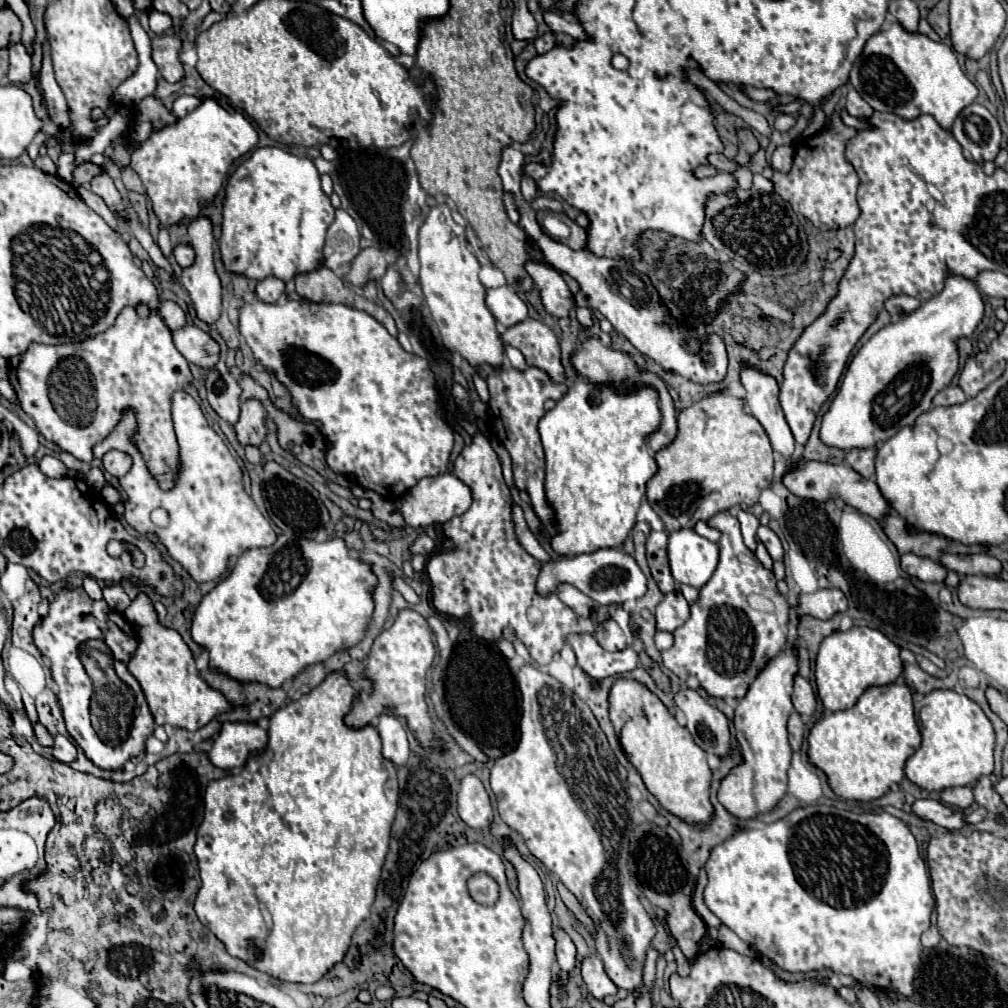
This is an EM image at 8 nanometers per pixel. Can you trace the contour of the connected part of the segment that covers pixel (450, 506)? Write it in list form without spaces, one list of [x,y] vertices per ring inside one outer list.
[[[440,474],[436,478],[422,478],[414,488],[410,488],[402,498],[396,500],[396,506],[402,510],[404,522],[412,530],[422,530],[428,524],[444,524],[454,516],[460,516],[466,512],[472,504],[472,496],[468,486],[460,482],[452,474]]]

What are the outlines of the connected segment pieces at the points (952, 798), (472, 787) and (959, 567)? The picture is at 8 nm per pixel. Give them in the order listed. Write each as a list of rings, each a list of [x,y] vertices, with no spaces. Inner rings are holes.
[[[962,786],[962,788],[946,788],[940,794],[942,802],[948,806],[954,806],[958,810],[966,810],[972,806],[972,788],[970,786]]]
[[[466,774],[460,780],[458,814],[472,828],[488,828],[492,822],[490,798],[476,774]]]
[[[942,554],[940,556],[940,564],[946,570],[954,570],[956,574],[964,576],[964,574],[984,574],[984,576],[996,576],[1000,574],[1002,566],[996,558],[988,556],[988,554]]]

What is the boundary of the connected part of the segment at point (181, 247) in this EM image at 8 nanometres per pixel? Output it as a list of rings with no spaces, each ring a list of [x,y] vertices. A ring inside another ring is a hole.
[[[176,244],[176,246],[174,246],[174,258],[176,258],[176,262],[178,262],[182,268],[186,268],[186,266],[190,266],[192,260],[194,260],[194,250],[192,250],[188,244]]]

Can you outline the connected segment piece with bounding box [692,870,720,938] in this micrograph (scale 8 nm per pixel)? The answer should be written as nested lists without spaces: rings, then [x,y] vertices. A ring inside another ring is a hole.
[[[700,870],[700,874],[698,874],[698,884],[696,884],[694,898],[692,898],[692,904],[694,904],[696,912],[702,916],[702,920],[706,922],[710,938],[716,938],[716,936],[718,936],[718,928],[720,928],[720,920],[718,920],[718,918],[716,918],[716,916],[706,908],[706,904],[704,904],[704,900],[702,900],[704,886],[706,886],[706,872],[704,872],[704,870]]]

